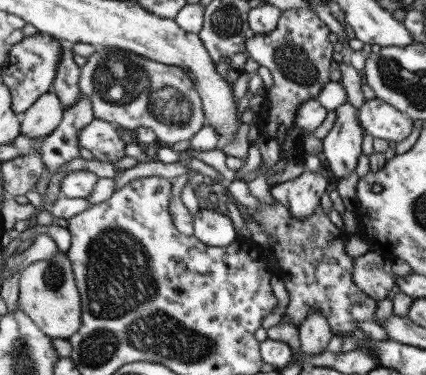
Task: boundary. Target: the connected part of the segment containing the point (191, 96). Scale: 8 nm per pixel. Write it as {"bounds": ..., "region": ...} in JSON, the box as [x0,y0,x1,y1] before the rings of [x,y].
{"bounds":[78,46,204,146],"region":[[[96,46],[95,52],[86,59],[85,64],[79,67],[78,87],[80,93],[90,98],[93,119],[128,131],[140,127],[150,129],[154,132],[156,144],[168,146],[190,139],[204,126],[204,114],[199,95],[193,81],[181,67],[150,61],[146,57],[116,47]]]}

